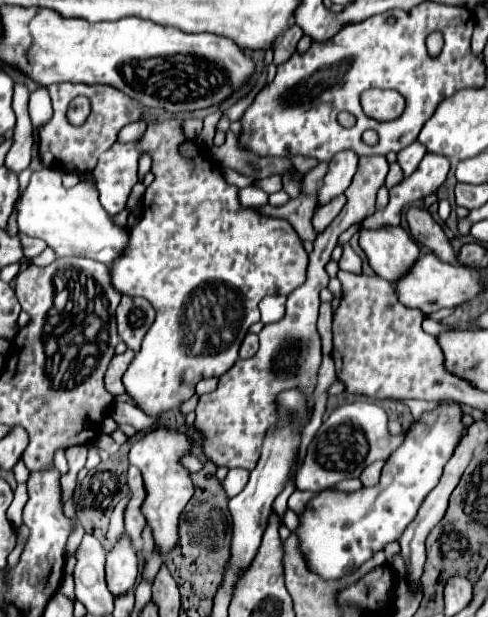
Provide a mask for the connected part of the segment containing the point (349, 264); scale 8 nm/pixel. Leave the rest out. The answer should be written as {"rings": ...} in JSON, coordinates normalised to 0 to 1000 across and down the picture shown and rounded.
{"rings":[[[703,395],[703,415],[695,421],[695,434],[723,444],[740,444],[740,418],[723,408],[715,395]]]}

